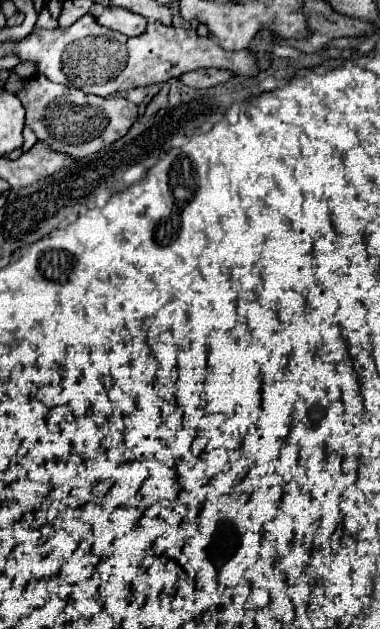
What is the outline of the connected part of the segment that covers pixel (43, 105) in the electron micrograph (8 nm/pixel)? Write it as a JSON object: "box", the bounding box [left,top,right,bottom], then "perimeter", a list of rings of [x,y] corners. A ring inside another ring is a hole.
{"box":[16,75,136,159],"perimeter":[[[46,75],[28,77],[24,87],[16,91],[16,97],[22,101],[26,109],[26,125],[36,133],[38,141],[46,143],[52,151],[66,153],[74,159],[86,157],[106,145],[112,145],[124,137],[136,121],[134,103],[122,97],[104,99],[98,95],[88,95],[76,87],[52,83],[46,79]]]}

